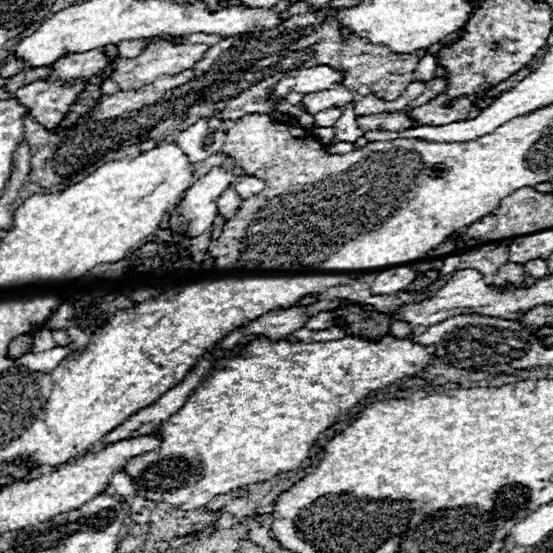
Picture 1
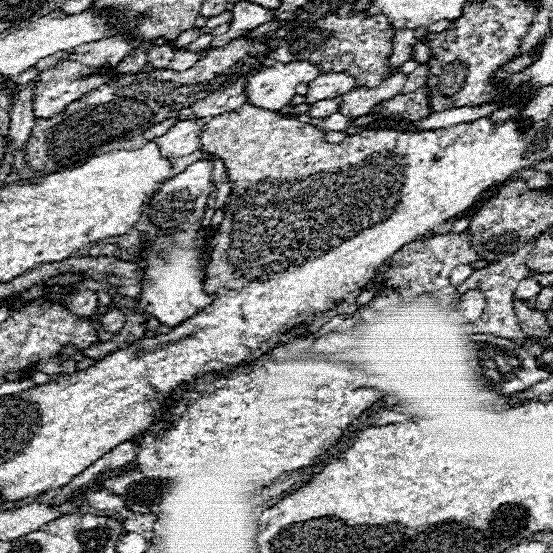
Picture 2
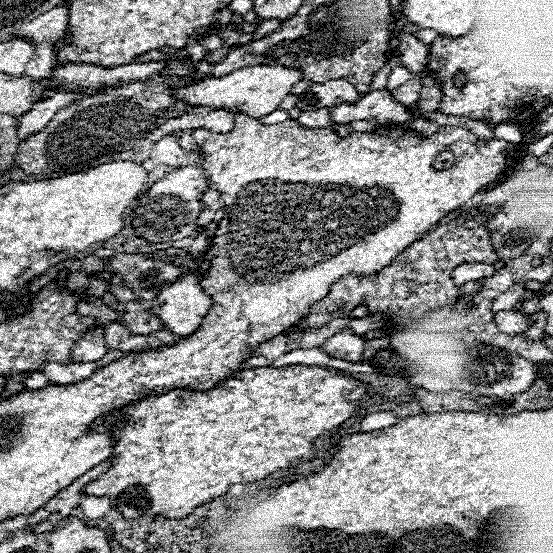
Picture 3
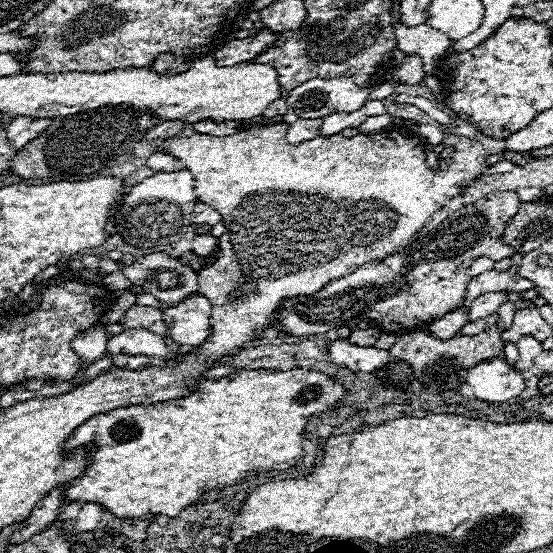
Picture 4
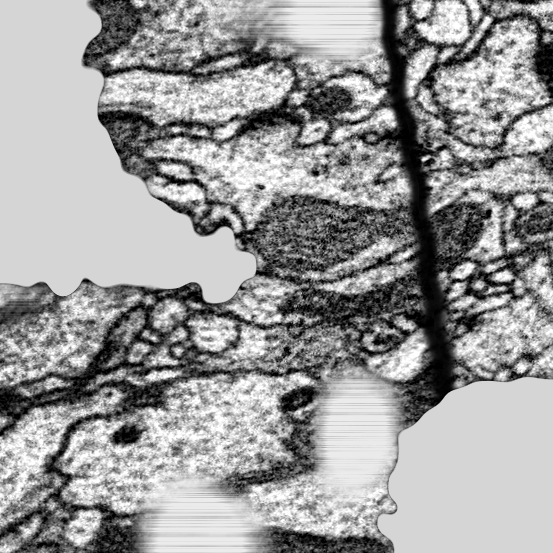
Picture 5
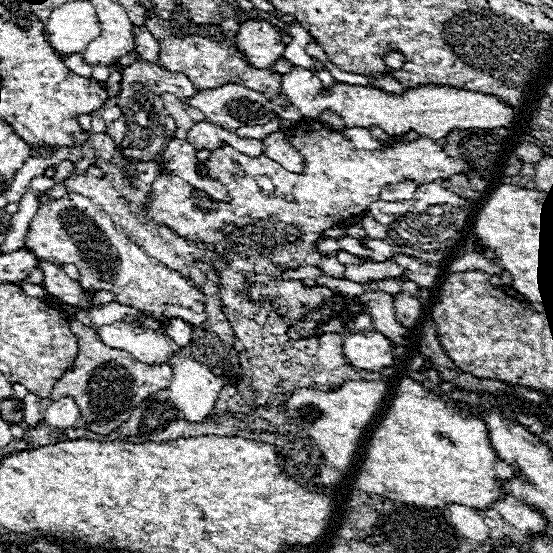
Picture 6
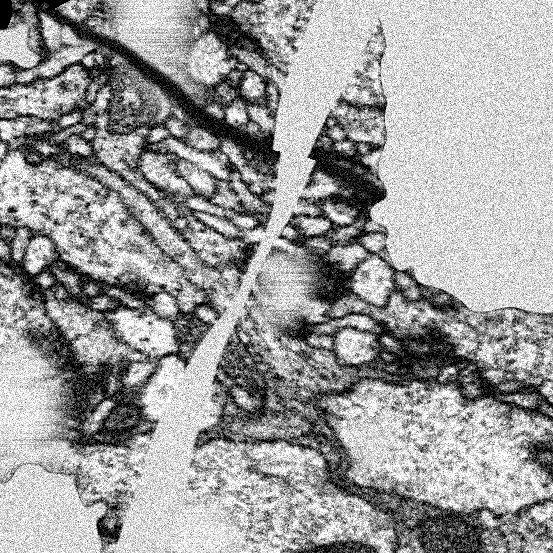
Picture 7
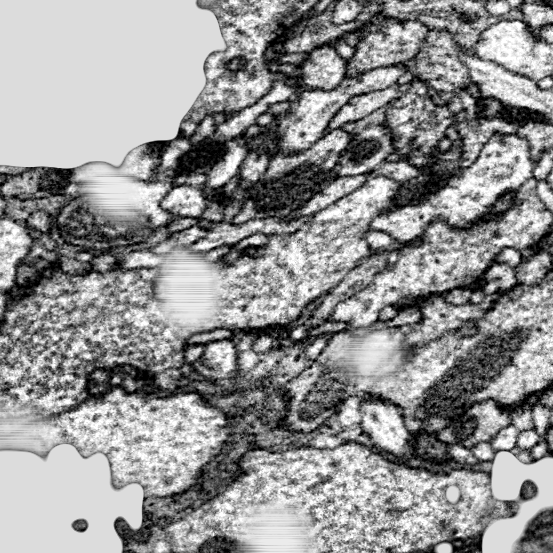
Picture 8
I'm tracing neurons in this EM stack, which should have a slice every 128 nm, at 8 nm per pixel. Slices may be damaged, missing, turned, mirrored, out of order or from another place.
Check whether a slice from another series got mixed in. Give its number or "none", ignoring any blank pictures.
none

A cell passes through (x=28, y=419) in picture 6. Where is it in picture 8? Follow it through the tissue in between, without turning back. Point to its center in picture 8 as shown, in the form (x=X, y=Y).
(x=529, y=439)

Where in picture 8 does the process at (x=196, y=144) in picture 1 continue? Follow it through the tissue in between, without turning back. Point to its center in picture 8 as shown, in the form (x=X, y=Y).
(x=182, y=202)

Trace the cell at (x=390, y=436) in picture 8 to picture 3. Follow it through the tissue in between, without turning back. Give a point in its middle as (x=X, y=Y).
(x=346, y=346)

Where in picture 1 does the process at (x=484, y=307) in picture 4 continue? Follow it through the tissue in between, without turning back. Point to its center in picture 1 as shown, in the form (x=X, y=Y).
(x=538, y=268)

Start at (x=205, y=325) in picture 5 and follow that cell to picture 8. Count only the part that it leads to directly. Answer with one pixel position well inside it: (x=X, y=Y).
(x=220, y=362)

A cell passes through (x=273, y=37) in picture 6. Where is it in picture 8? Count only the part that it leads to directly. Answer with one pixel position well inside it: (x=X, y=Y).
(x=324, y=70)

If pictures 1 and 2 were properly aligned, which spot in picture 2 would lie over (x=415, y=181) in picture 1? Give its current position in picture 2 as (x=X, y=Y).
(x=413, y=172)

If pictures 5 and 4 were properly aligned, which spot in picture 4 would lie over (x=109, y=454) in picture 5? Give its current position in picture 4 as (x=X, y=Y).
(x=101, y=455)

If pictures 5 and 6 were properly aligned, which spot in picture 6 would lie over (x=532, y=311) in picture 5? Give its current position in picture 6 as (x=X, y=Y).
(x=6, y=313)

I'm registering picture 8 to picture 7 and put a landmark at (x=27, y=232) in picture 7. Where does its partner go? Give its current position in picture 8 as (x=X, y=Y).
(x=508, y=253)

